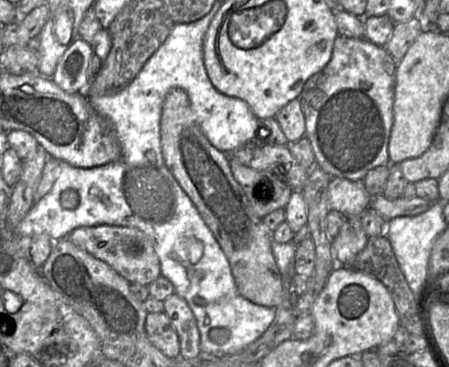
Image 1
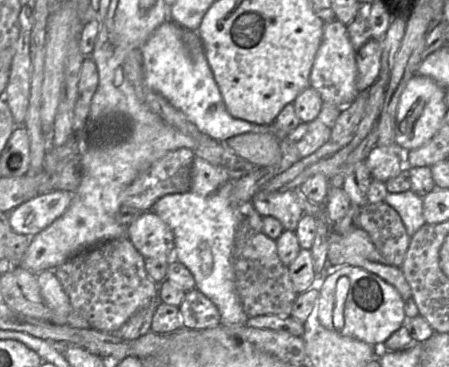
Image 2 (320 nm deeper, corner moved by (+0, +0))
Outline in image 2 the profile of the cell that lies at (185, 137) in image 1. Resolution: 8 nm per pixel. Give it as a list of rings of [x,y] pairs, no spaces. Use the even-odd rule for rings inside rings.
[[[195,157],[190,191],[207,196],[216,192],[229,180],[230,176],[224,168],[212,165],[201,157]]]

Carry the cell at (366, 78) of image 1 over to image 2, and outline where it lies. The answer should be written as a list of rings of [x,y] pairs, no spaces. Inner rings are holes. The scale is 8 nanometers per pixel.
[[[338,19],[326,22],[310,75],[310,86],[320,94],[323,103],[337,107],[348,107],[359,95],[356,55],[357,52],[348,36],[347,25]]]

